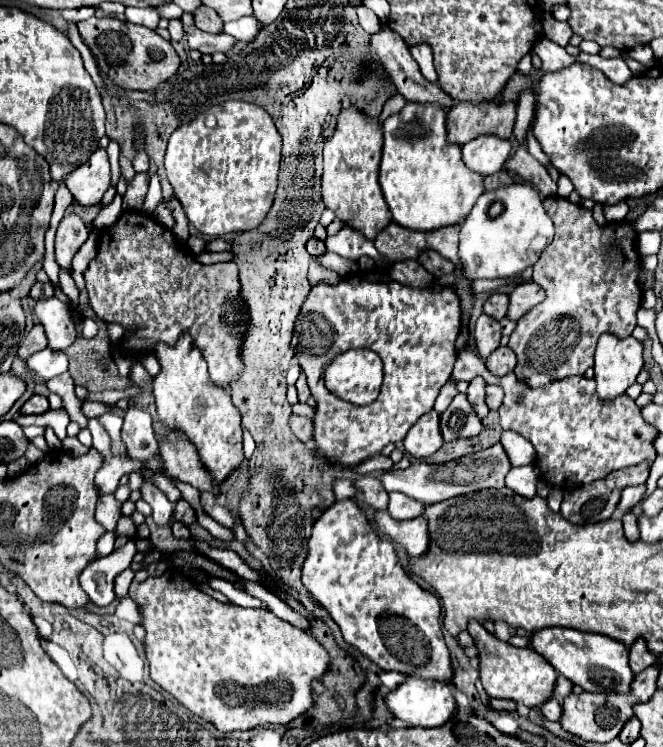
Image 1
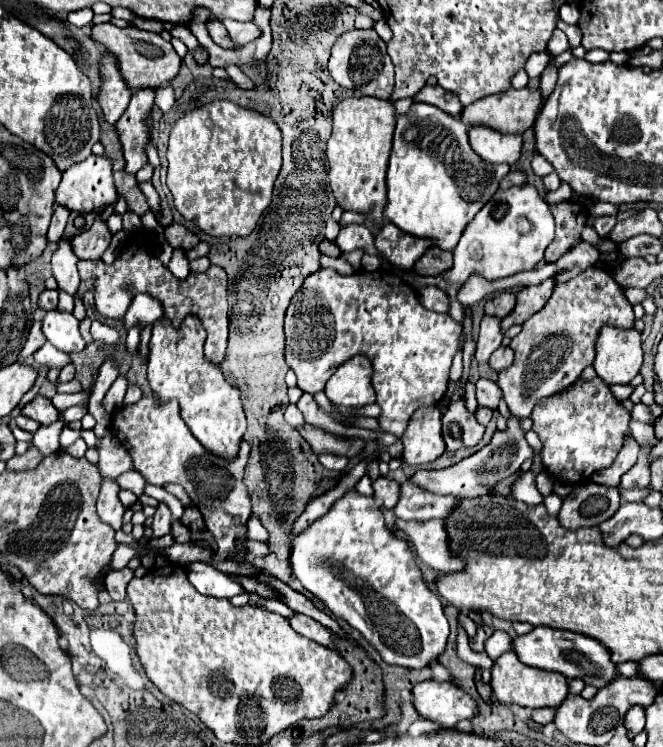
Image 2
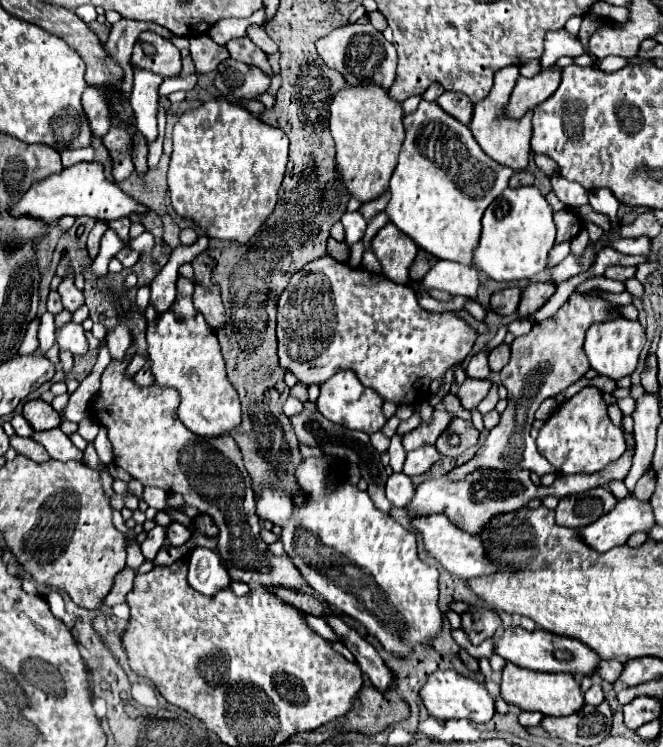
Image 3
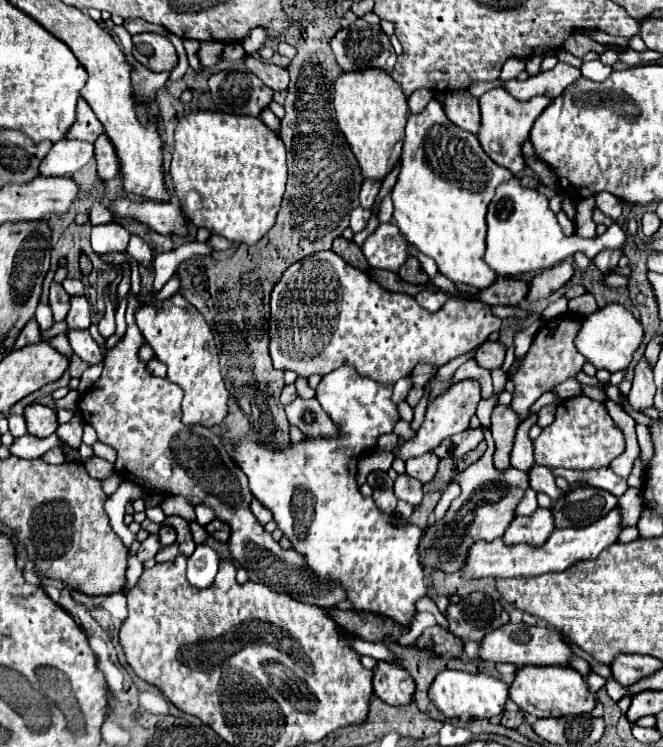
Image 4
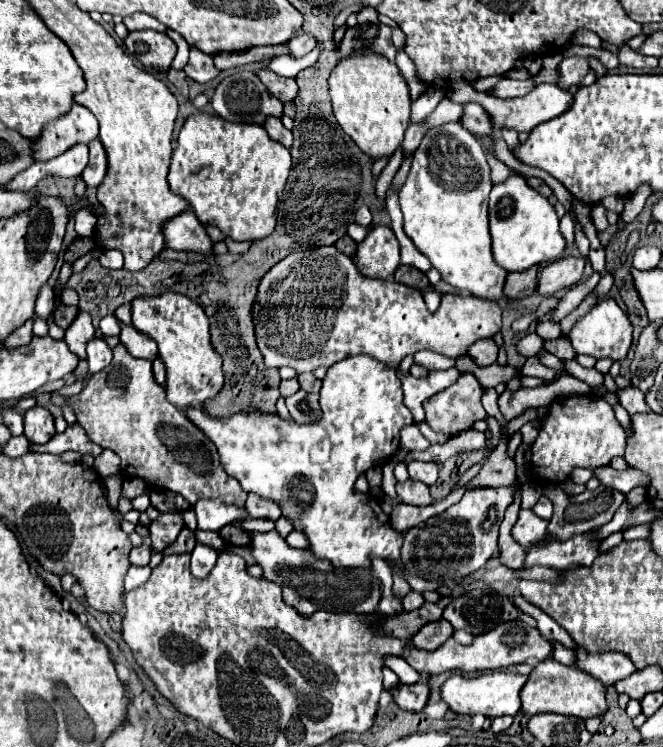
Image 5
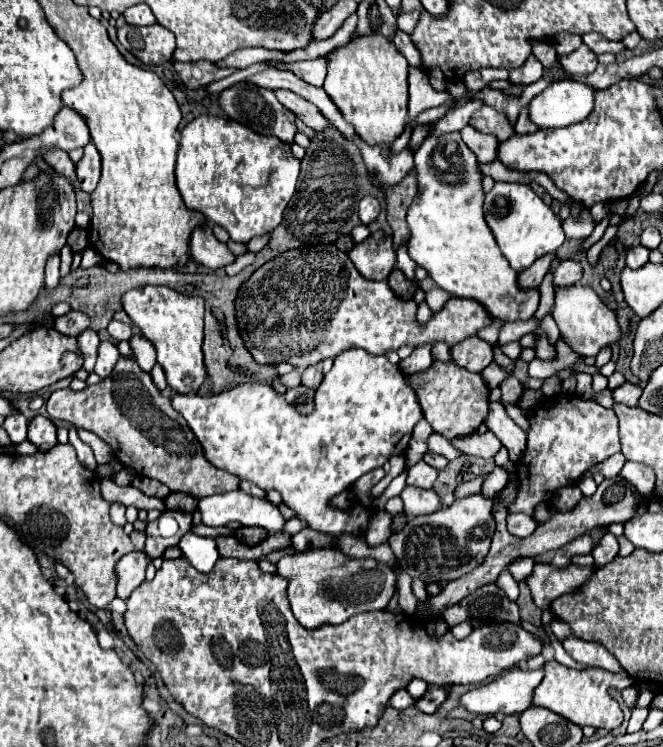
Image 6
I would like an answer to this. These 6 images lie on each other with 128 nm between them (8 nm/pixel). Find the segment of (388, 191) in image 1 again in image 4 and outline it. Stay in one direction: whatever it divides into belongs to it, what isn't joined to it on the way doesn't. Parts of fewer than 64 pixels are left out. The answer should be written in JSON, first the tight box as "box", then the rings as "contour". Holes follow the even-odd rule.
{"box":[392,100,512,290],"contour":[[[430,100],[430,104],[428,104],[420,114],[410,114],[410,116],[408,116],[406,140],[404,140],[404,148],[402,148],[402,170],[400,170],[398,182],[396,182],[394,190],[392,190],[394,222],[396,222],[396,226],[400,228],[400,234],[402,234],[418,252],[422,252],[422,254],[426,254],[426,256],[430,256],[430,258],[436,260],[438,270],[440,270],[446,278],[450,278],[450,280],[456,282],[456,284],[474,286],[474,288],[478,288],[478,290],[488,288],[490,284],[496,282],[496,274],[494,274],[494,272],[488,268],[488,264],[484,262],[484,250],[486,250],[486,208],[488,208],[488,204],[490,204],[490,200],[492,200],[492,196],[494,196],[494,190],[496,190],[504,180],[510,180],[510,178],[512,178],[512,174],[510,174],[506,168],[498,166],[496,162],[488,160],[488,156],[484,156],[484,150],[480,148],[480,142],[478,142],[478,138],[476,138],[474,134],[456,128],[456,124],[452,124],[452,122],[448,120],[448,116],[444,114],[442,106],[440,106],[436,100]]]}

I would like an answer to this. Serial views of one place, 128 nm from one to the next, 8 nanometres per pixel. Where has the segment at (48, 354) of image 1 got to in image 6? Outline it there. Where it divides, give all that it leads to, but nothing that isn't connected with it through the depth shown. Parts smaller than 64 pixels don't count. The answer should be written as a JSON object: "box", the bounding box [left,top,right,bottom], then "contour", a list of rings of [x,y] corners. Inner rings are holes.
{"box":[46,256,60,290],"contour":[[[50,256],[46,264],[46,290],[52,290],[60,280],[60,256]]]}

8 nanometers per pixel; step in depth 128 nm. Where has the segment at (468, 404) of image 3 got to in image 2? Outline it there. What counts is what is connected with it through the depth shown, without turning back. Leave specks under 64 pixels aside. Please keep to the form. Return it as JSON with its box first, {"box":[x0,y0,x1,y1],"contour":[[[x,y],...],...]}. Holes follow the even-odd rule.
{"box":[476,378,502,410],"contour":[[[480,378],[476,382],[476,400],[478,400],[480,406],[496,410],[500,398],[502,398],[502,392],[500,392],[500,388],[498,388],[496,382],[486,380],[486,378]]]}

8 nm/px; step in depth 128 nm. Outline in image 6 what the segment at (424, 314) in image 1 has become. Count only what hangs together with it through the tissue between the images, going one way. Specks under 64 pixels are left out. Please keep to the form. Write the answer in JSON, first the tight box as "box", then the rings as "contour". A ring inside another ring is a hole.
{"box":[236,244,492,370],"contour":[[[318,244],[306,248],[294,248],[284,254],[278,254],[268,264],[260,266],[244,284],[236,296],[236,322],[244,346],[258,364],[280,364],[288,362],[298,370],[306,370],[326,358],[336,358],[348,348],[362,348],[370,354],[386,354],[388,350],[398,350],[404,344],[418,346],[424,342],[448,342],[448,346],[458,344],[460,340],[474,336],[476,330],[490,326],[492,318],[476,300],[450,298],[446,306],[432,316],[426,326],[416,322],[416,304],[412,300],[400,300],[388,288],[386,282],[366,280],[346,256],[334,244]]]}

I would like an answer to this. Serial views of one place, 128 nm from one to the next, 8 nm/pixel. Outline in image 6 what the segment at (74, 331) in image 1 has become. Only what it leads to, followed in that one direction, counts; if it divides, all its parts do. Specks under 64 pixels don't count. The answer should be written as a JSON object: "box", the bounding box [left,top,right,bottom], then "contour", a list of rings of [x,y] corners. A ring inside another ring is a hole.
{"box":[96,342,120,376],"contour":[[[102,342],[100,350],[98,350],[98,362],[96,362],[96,374],[98,376],[108,376],[112,372],[112,368],[116,366],[116,360],[120,358],[120,352],[116,348],[116,344],[112,342]]]}

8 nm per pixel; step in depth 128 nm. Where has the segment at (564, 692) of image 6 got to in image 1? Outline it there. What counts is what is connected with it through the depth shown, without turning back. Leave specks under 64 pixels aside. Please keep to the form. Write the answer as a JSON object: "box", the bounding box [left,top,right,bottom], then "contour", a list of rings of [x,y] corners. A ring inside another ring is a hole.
{"box":[468,620,558,708],"contour":[[[476,620],[468,622],[468,632],[478,644],[480,680],[490,698],[522,702],[528,708],[540,708],[540,704],[550,700],[558,674],[546,660],[540,658],[540,654],[536,654],[534,650],[528,650],[528,648],[516,648],[516,646],[510,646],[508,642],[498,640],[494,634],[488,634],[482,628],[482,624]]]}

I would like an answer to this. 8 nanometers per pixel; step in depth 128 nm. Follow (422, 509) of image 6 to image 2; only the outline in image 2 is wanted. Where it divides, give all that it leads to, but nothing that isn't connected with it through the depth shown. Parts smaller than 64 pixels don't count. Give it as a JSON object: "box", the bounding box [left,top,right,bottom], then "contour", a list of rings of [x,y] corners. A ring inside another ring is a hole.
{"box":[374,476,400,508],"contour":[[[380,476],[374,480],[374,498],[382,508],[394,508],[396,500],[400,498],[400,484],[392,478]]]}

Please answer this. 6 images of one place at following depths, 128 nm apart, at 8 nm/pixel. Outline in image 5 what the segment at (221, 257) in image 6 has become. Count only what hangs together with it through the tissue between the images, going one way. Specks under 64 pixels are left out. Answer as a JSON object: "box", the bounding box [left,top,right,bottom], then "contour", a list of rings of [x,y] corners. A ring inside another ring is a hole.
{"box":[164,210,214,256],"contour":[[[192,210],[168,220],[164,226],[164,236],[168,248],[172,250],[214,256],[214,242],[206,234],[206,228],[200,224],[200,220],[196,220]]]}

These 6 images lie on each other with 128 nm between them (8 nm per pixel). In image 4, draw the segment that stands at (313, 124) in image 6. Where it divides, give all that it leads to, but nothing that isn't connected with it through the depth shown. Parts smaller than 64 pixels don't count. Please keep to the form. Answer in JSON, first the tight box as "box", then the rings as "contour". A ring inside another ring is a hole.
{"box":[246,58,290,90],"contour":[[[246,58],[246,66],[272,90],[286,90],[290,84],[290,76],[288,76],[286,68],[280,68],[276,64],[256,60],[256,58]]]}

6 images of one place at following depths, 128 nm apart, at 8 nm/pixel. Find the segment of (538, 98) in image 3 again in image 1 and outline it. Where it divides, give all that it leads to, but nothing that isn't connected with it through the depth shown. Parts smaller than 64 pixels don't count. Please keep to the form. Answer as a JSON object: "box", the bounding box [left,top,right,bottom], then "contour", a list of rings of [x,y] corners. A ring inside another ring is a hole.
{"box":[448,100,516,144],"contour":[[[502,100],[490,102],[460,102],[448,110],[448,140],[464,144],[476,136],[492,134],[510,138],[516,122],[516,102],[504,104]]]}

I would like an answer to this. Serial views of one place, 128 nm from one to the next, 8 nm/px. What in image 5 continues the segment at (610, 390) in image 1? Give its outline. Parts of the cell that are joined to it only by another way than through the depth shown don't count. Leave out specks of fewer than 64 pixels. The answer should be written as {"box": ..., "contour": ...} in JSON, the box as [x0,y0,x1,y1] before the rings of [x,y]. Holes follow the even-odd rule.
{"box":[568,298,632,362],"contour":[[[606,298],[594,304],[592,310],[584,314],[580,320],[576,320],[576,324],[568,334],[568,340],[578,354],[588,354],[588,356],[594,356],[596,360],[612,358],[620,362],[626,358],[632,344],[632,324],[620,306],[612,298]]]}

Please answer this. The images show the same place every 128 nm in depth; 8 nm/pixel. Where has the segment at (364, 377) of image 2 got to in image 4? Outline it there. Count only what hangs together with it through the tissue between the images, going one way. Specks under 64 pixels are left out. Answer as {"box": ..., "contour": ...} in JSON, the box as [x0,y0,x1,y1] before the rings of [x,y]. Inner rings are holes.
{"box":[232,366,428,628],"contour":[[[340,366],[322,378],[316,388],[316,398],[336,424],[336,436],[308,436],[302,442],[288,444],[286,448],[268,444],[260,446],[260,442],[240,438],[234,442],[232,460],[236,460],[242,472],[248,476],[248,488],[252,490],[254,498],[272,510],[278,528],[292,540],[292,548],[306,556],[308,566],[320,578],[330,578],[332,584],[342,584],[348,592],[348,600],[356,610],[388,616],[402,624],[402,628],[408,628],[416,616],[414,602],[428,594],[424,568],[420,566],[416,554],[422,532],[396,514],[384,514],[372,498],[362,496],[356,484],[358,460],[368,452],[374,452],[376,440],[382,434],[390,434],[394,424],[400,420],[398,406],[392,400],[392,388],[384,388],[384,384],[376,384],[376,380],[372,382],[366,376],[360,376],[352,366]]]}

